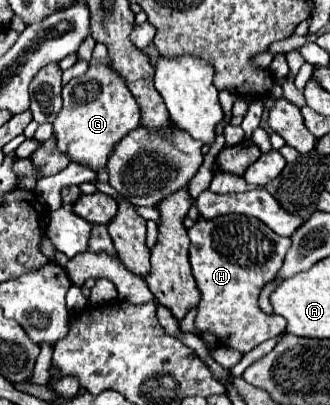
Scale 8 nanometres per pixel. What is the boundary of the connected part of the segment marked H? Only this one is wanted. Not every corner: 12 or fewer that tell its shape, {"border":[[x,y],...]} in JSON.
{"border":[[254,216],[190,230],[196,326],[250,352],[282,316],[258,306],[290,238]]}

